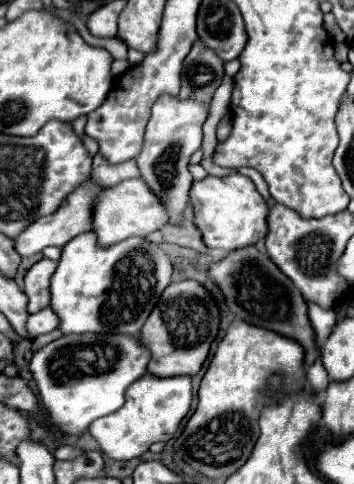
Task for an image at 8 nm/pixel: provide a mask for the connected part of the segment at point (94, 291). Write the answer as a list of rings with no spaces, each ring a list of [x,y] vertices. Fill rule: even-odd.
[[[84,232],[62,248],[62,258],[50,284],[50,306],[60,316],[64,334],[140,334],[160,294],[172,282],[170,278],[172,262],[158,244],[146,238],[126,238],[116,246],[100,246],[94,232]]]

